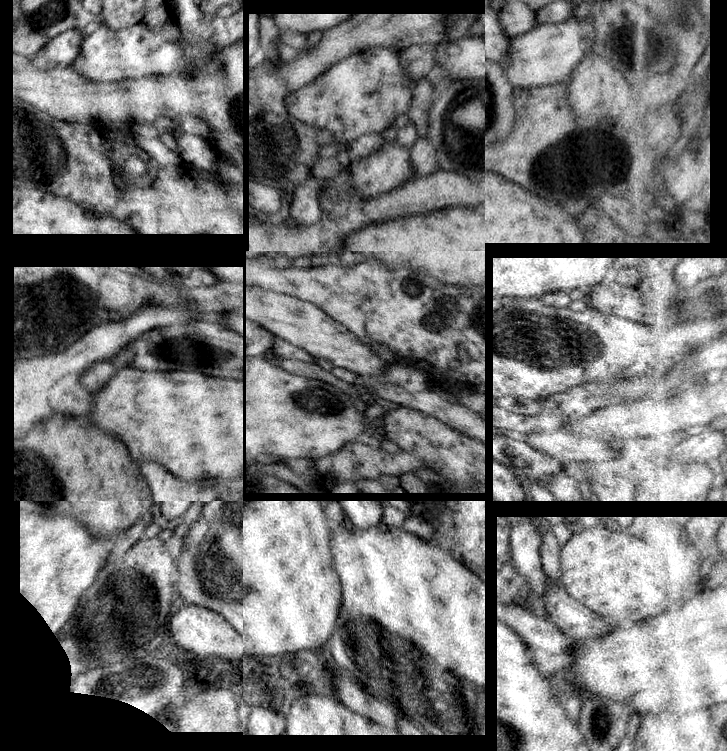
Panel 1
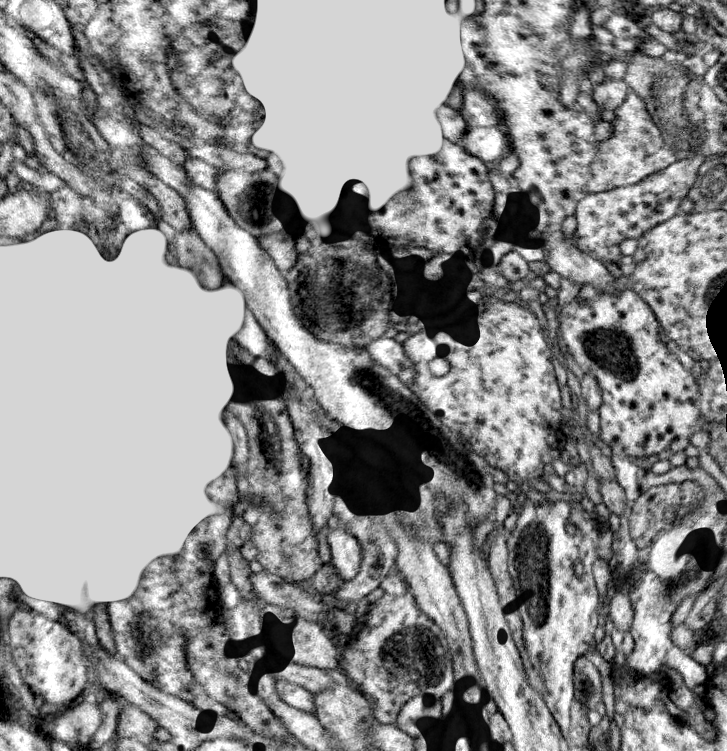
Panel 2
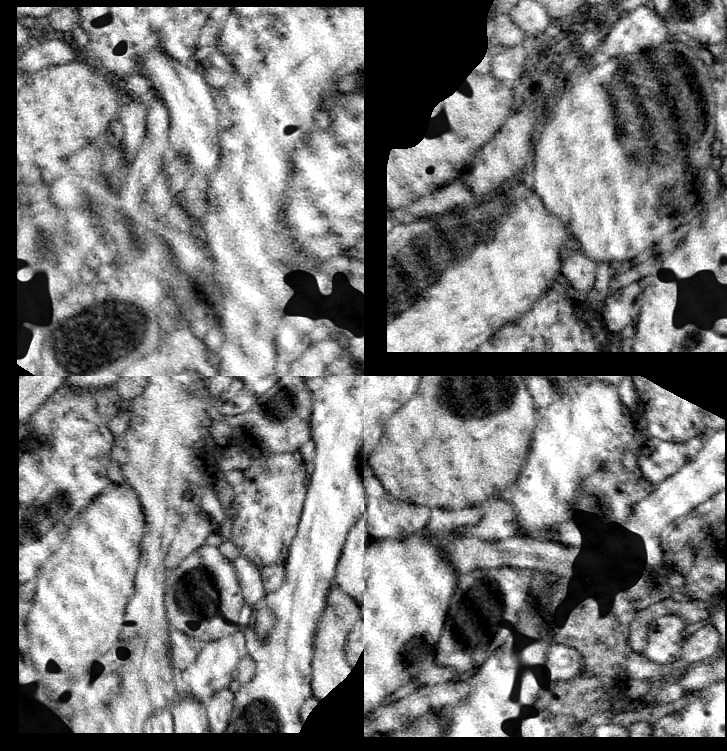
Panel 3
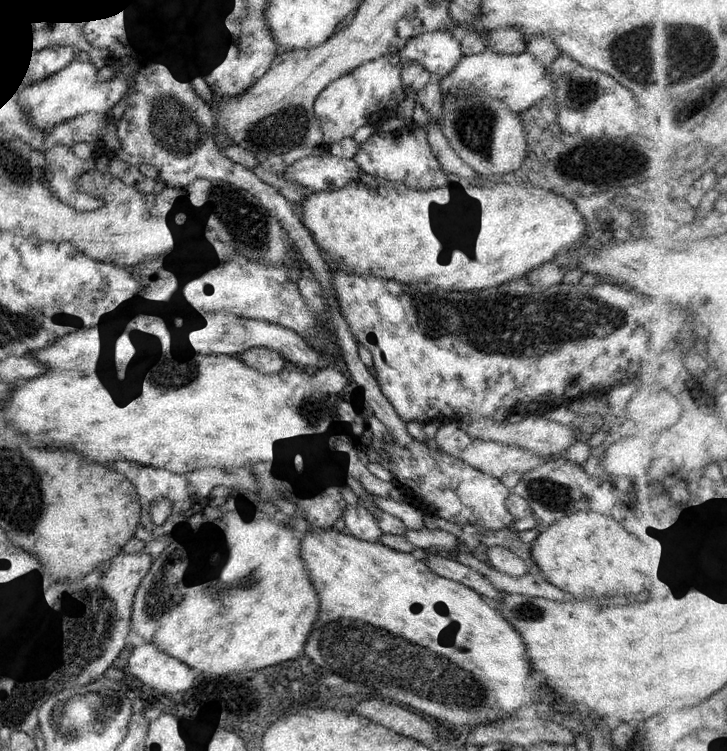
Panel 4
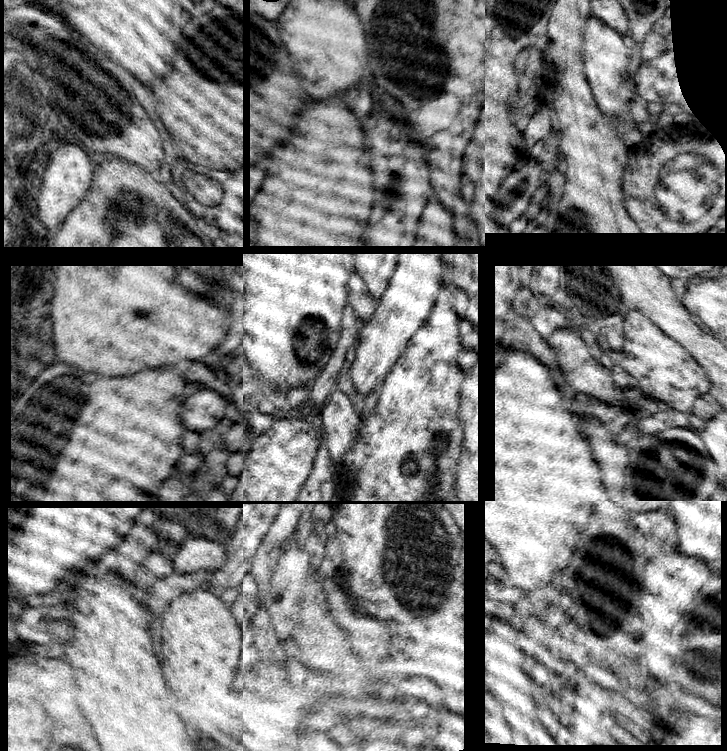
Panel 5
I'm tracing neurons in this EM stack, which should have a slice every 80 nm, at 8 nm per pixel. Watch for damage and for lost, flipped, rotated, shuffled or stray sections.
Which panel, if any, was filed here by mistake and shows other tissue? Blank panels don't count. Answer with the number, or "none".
2

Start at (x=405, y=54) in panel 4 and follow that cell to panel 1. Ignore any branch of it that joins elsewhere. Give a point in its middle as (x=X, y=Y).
(x=471, y=57)

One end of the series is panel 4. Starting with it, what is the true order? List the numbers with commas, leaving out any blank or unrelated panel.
4, 5, 1, 3

